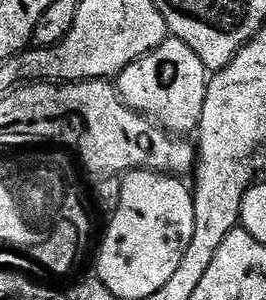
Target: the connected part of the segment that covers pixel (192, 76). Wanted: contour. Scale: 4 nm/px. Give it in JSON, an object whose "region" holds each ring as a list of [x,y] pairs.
{"region":[[[167,37],[160,48],[138,58],[128,68],[119,72],[116,89],[122,97],[122,103],[138,114],[158,123],[164,130],[175,136],[186,136],[197,131],[198,121],[204,112],[208,71],[206,65],[179,38]]]}

